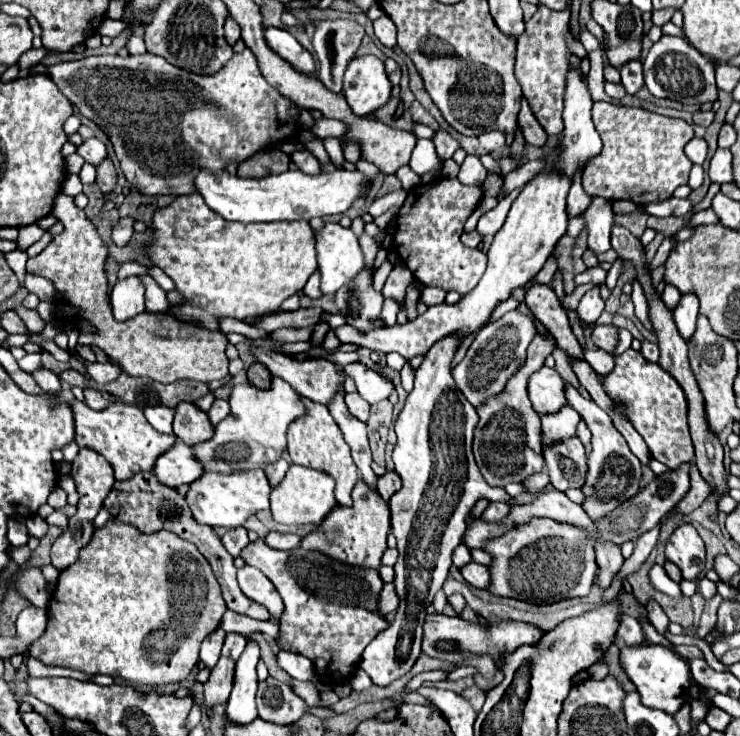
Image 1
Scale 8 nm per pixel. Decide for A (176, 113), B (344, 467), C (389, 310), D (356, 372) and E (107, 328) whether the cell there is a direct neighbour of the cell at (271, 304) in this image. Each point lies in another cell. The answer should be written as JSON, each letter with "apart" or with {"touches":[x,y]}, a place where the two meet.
{"A":{"touches":[184,194]},"B":"apart","C":"apart","D":"apart","E":{"touches":[192,321]}}

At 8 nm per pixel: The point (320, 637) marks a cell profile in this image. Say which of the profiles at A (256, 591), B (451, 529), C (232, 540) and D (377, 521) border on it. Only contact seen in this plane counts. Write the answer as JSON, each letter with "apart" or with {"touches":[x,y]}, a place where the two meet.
{"A":{"touches":[272,584]},"B":{"touches":[364,649]},"C":{"touches":[243,548]},"D":{"touches":[337,558]}}

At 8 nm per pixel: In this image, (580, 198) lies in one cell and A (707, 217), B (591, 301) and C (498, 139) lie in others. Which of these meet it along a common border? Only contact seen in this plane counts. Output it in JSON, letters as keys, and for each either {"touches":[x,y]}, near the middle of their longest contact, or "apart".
{"A":"apart","B":"apart","C":"apart"}

